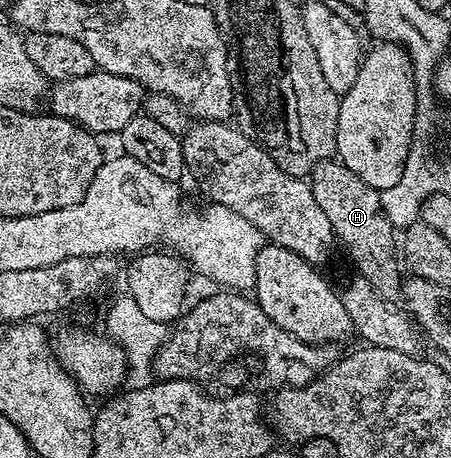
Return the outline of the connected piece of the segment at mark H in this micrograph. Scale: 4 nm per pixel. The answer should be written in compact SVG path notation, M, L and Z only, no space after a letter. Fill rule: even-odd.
M335 158L327 159L318 164L310 172L310 182L312 192L314 193L314 201L318 201L318 205L322 208L322 213L326 213L326 218L330 220L332 232L335 233L342 247L344 243L349 257L356 262L356 267L360 270L357 271L359 278L370 281L370 285L383 299L392 299L399 296L402 291L402 274L400 275L402 263L398 258L398 239L397 236L396 239L392 236L394 234L394 228L382 209L380 192L376 191L370 185L366 185L366 181L362 181L362 177L350 173L350 169L346 169L346 165L337 161Z

